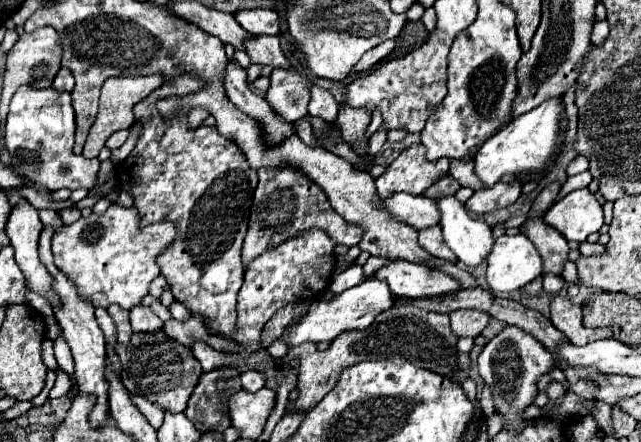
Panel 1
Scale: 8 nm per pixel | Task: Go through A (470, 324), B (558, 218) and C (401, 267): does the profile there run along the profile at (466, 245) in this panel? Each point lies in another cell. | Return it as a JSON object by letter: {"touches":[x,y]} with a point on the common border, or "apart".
{"A":"apart","B":"apart","C":"apart"}

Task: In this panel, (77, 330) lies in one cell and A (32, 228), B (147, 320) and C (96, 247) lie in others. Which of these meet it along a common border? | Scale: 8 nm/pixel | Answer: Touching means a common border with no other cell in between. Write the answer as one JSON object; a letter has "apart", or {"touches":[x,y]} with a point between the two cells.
{"A":{"touches":[46,268]},"B":"apart","C":{"touches":[67,274]}}

